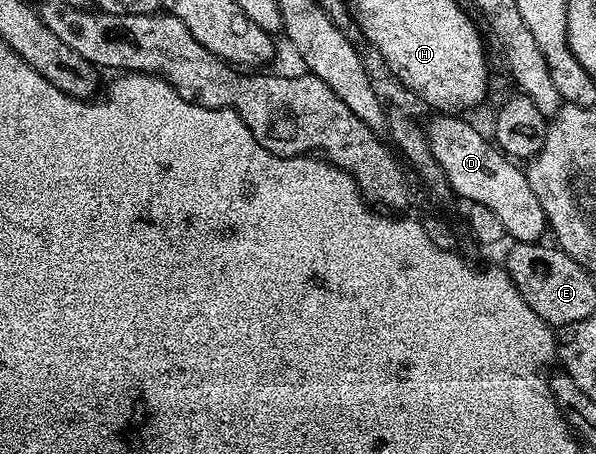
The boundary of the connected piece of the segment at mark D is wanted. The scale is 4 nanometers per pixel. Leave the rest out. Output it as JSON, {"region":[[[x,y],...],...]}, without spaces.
{"region":[[[435,115],[425,125],[425,136],[431,146],[433,159],[441,163],[445,179],[451,185],[452,194],[463,197],[464,202],[482,203],[501,218],[507,237],[512,242],[538,242],[544,232],[548,232],[547,216],[541,207],[541,199],[533,195],[529,179],[522,168],[519,169],[512,158],[504,155],[490,140],[487,141],[459,115]]]}

